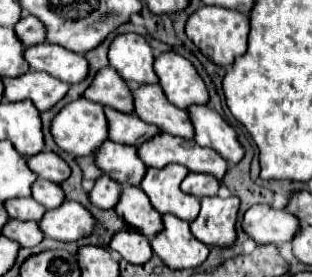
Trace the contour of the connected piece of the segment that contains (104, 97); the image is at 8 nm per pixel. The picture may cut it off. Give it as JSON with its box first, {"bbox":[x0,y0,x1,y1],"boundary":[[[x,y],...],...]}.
{"bbox":[83,66,135,114],"boundary":[[[111,66],[103,68],[95,76],[93,84],[85,90],[83,96],[91,102],[97,102],[101,106],[107,106],[107,108],[113,108],[113,110],[119,110],[125,114],[135,112],[129,84]]]}

